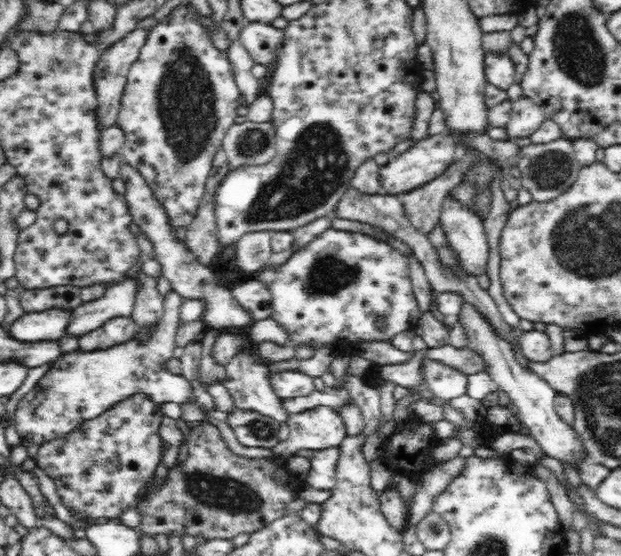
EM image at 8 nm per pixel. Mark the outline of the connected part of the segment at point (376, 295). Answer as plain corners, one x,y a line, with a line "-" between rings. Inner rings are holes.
328,228
307,246
294,251
285,264
276,268
264,268
255,277
270,290
274,298
271,318
279,322
288,333
291,346
311,343
317,349
331,343
339,353
347,353
351,357
355,355
355,344
391,341
398,333
413,330
423,314
411,283
409,257
387,242
359,232
-
380,316
387,323
383,330
375,326

